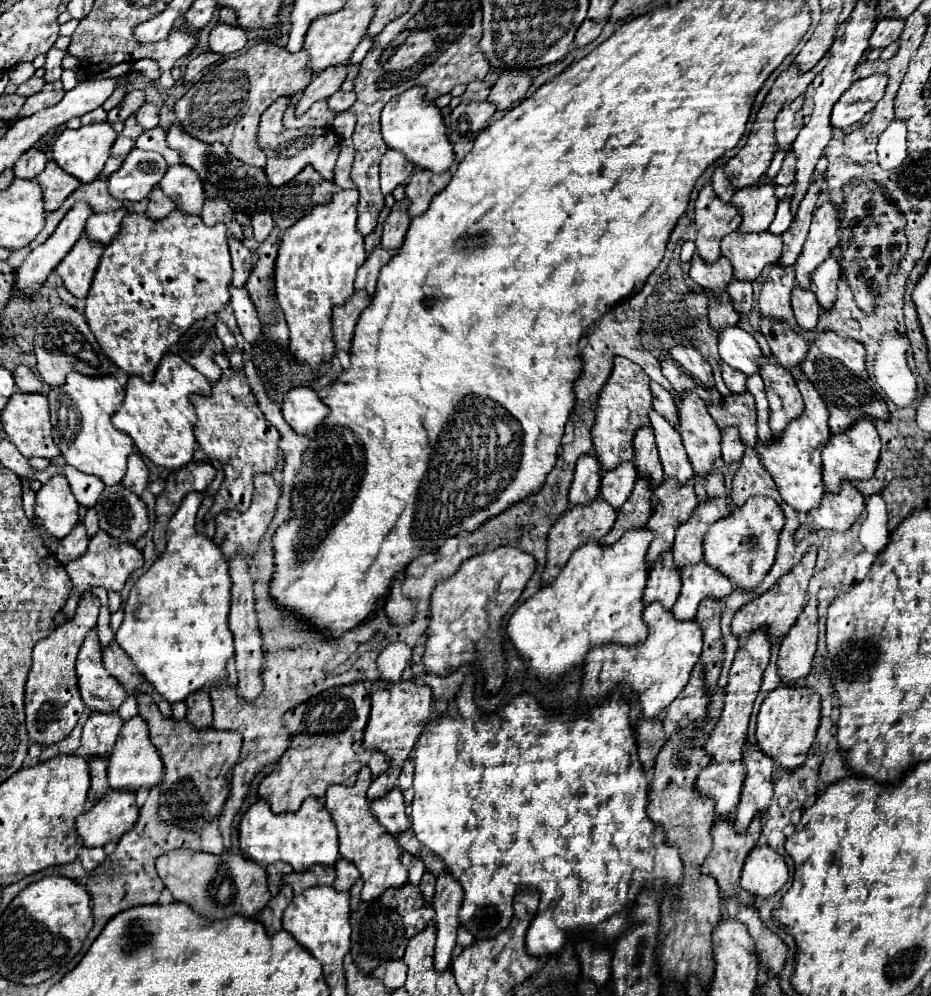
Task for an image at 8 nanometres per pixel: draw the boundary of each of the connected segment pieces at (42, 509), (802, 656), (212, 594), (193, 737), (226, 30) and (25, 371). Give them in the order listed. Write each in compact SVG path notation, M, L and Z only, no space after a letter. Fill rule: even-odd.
M53 475L39 491L35 515L49 535L63 539L79 521L77 501L65 475Z
M813 595L803 607L799 619L785 635L779 657L777 657L777 673L781 683L797 685L811 671L811 661L817 647L817 597Z
M191 493L183 499L177 513L167 525L167 549L159 559L135 581L125 603L125 619L115 633L119 647L131 657L139 673L153 683L153 687L169 703L185 699L199 689L211 689L227 681L227 663L233 657L233 635L229 631L229 603L231 603L231 577L227 563L215 543L195 533L195 515L203 501L203 493Z
M137 693L135 697L139 703L139 715L149 725L151 743L157 747L165 765L159 817L169 825L179 825L179 829L201 831L205 823L219 819L219 813L227 801L231 789L231 769L235 767L241 751L241 737L239 733L217 733L215 729L195 731L185 719L175 721L163 717L151 695Z
M219 23L209 35L209 47L221 55L233 55L247 45L247 33L241 27Z
M19 365L15 371L13 371L13 379L15 379L15 385L19 391L23 393L39 393L43 383L41 379L25 365Z

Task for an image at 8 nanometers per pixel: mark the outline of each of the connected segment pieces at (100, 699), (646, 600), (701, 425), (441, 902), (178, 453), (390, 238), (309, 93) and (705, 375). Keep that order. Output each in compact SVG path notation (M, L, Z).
M91 629L77 655L77 681L87 709L115 713L127 699L127 691L103 667L103 651L97 629Z
M671 551L663 553L649 571L647 585L643 591L643 605L661 603L665 609L671 609L681 589L681 575L675 571Z
M685 393L679 399L679 433L695 477L707 477L721 457L721 433L707 405L695 393Z
M451 875L437 877L433 909L435 909L435 927L437 927L437 943L435 943L435 969L447 971L451 965L451 953L455 947L457 927L459 927L459 905L463 899L463 889Z
M167 353L163 361L159 363L159 369L155 371L155 377L151 383L145 383L139 377L129 377L125 387L125 399L119 407L119 411L111 417L115 429L125 431L137 451L145 457L149 457L155 465L167 467L167 469L179 469L187 465L195 451L195 421L197 413L195 407L189 401L191 393L209 395L211 383L203 373L197 369L191 369L187 361L183 361L179 355Z
M407 199L395 201L395 205L391 207L391 213L387 215L387 219L383 223L383 239L381 239L383 249L395 253L401 247L409 221L411 219L407 217Z
M347 63L327 67L323 73L313 77L313 81L307 85L307 89L301 93L301 97L295 105L295 117L301 117L313 103L317 103L321 99L327 99L329 95L339 91L339 87L341 87L341 83L345 81L345 75L347 75L345 65Z
M677 343L677 345L671 347L669 353L671 353L671 357L673 357L691 377L695 377L703 387L715 389L711 365L701 357L701 353L699 353L697 349L693 349L691 345L685 345L685 343Z

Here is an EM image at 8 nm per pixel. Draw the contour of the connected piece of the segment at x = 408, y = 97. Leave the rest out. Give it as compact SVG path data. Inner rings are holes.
M413 87L407 93L393 97L381 113L381 135L389 149L401 151L407 157L407 161L421 167L423 171L439 175L449 171L449 167L455 161L455 153L453 145L447 141L439 109L433 103L423 101L423 93L423 87Z

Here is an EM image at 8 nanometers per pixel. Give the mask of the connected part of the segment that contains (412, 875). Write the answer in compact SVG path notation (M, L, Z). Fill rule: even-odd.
M403 853L403 855L401 855L401 863L403 863L403 867L405 867L407 873L409 873L409 883L411 883L411 885L419 885L421 877L423 877L423 873L425 873L423 861L417 859L417 857L411 855L411 853Z

